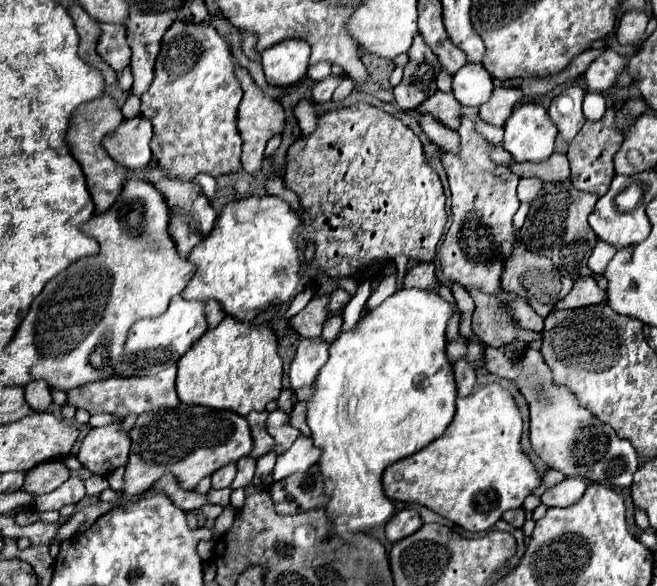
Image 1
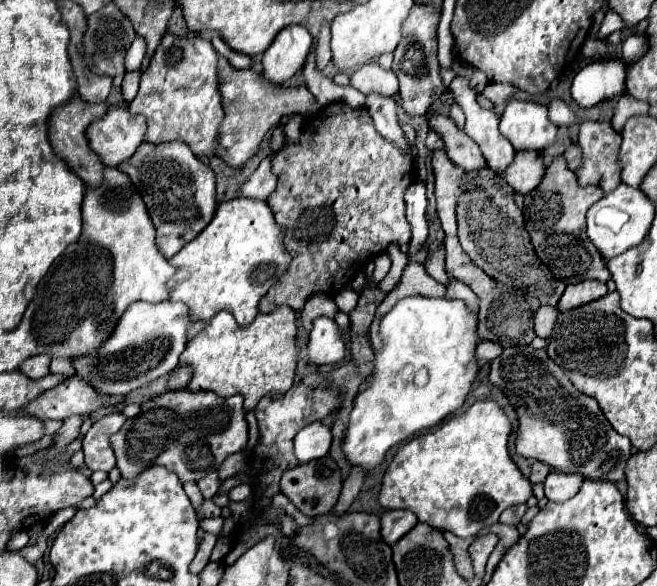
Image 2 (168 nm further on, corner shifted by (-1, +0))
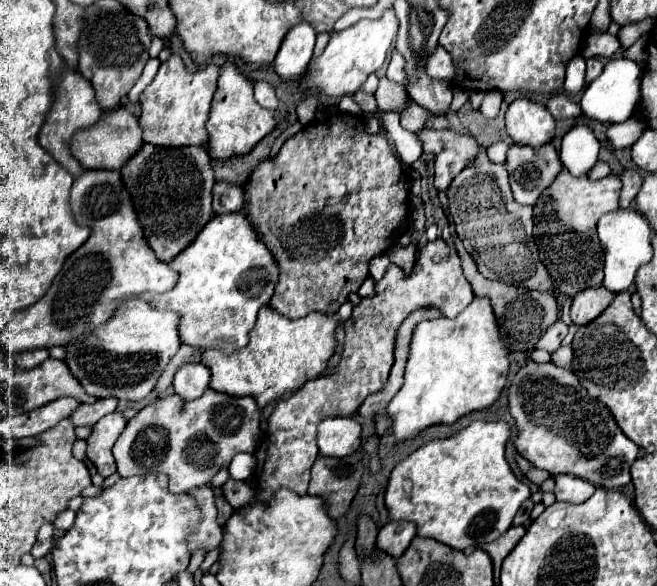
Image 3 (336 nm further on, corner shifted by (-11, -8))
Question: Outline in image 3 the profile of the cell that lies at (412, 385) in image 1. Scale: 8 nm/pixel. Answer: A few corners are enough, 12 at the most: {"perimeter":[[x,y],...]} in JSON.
{"perimeter":[[492,306],[418,322],[386,406],[404,442],[488,408],[508,350]]}

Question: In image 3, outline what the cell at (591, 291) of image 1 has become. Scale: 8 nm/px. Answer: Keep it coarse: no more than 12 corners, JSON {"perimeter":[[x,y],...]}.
{"perimeter":[[604,286],[576,294],[570,308],[574,324],[594,320],[614,300]]}

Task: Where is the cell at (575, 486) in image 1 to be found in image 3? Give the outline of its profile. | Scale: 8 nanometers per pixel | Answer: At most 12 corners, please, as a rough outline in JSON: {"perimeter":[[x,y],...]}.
{"perimeter":[[556,476],[556,500],[582,504],[596,492],[576,476]]}

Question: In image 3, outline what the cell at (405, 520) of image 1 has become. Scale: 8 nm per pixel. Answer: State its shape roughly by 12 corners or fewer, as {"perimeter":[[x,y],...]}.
{"perimeter":[[388,522],[380,528],[376,546],[394,558],[404,554],[416,524]]}

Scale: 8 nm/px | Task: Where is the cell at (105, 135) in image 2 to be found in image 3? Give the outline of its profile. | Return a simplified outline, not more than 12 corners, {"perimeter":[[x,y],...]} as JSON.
{"perimeter":[[120,106],[76,132],[88,170],[120,170],[144,146],[138,118]]}

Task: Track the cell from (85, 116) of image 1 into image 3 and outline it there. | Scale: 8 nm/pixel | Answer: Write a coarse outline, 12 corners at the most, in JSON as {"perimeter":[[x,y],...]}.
{"perimeter":[[64,68],[38,140],[72,174],[76,130],[102,116],[92,84]]}

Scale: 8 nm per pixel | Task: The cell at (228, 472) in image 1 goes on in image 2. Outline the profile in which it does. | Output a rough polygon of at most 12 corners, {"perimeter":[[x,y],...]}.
{"perimeter":[[218,474],[198,482],[204,498],[212,498],[218,492]]}

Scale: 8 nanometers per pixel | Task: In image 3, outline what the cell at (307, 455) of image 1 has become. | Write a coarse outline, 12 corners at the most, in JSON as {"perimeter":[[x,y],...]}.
{"perimeter":[[354,418],[320,422],[322,456],[348,456],[360,446]]}

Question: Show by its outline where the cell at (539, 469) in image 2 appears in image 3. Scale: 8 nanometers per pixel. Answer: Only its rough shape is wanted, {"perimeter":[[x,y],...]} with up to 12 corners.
{"perimeter":[[516,456],[516,462],[524,476],[542,484],[550,478],[548,472],[532,466],[522,456]]}

